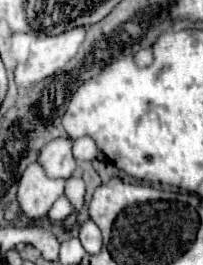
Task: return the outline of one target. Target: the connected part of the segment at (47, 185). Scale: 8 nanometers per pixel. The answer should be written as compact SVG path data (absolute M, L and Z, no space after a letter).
M33 162L27 166L19 180L19 204L25 216L39 220L43 218L53 202L63 196L65 180L63 178L49 178L39 162Z

